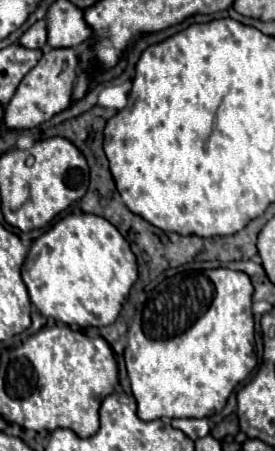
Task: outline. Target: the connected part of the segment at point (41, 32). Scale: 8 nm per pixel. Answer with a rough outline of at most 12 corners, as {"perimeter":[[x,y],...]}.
{"perimeter":[[36,21],[20,41],[28,49],[48,49],[48,27]]}

